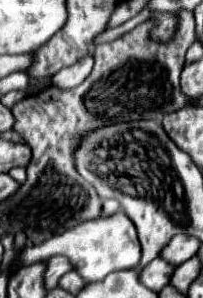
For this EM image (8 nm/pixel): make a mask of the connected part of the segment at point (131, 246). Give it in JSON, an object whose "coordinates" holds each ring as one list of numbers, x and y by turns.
{"coordinates":[[120,210,112,216,98,216,94,220,84,220,82,224,70,228,68,232,64,232,60,236,52,236,46,242,25,247,20,252,20,256,16,258,18,268,48,259,56,256,56,254,68,256,72,266,76,268,76,272,86,282,96,282,96,280,106,278,110,272,136,268,138,262,140,262,140,242,138,242,138,236,136,236,134,222]]}

